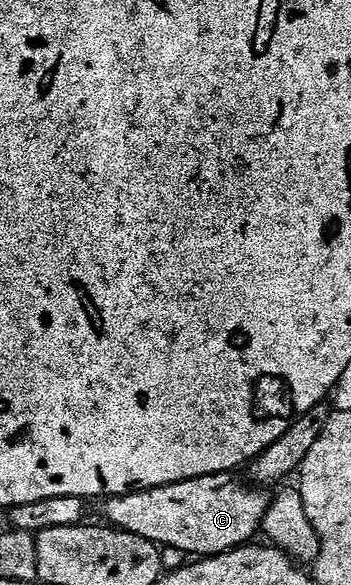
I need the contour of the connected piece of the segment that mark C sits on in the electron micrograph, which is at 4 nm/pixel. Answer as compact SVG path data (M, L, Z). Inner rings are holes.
M231 474L198 476L160 488L109 496L102 501L103 516L107 519L104 521L120 532L137 534L163 548L175 548L191 558L225 554L242 544L252 543L260 535L269 503L269 496L263 493L266 491L262 487L235 478Z

